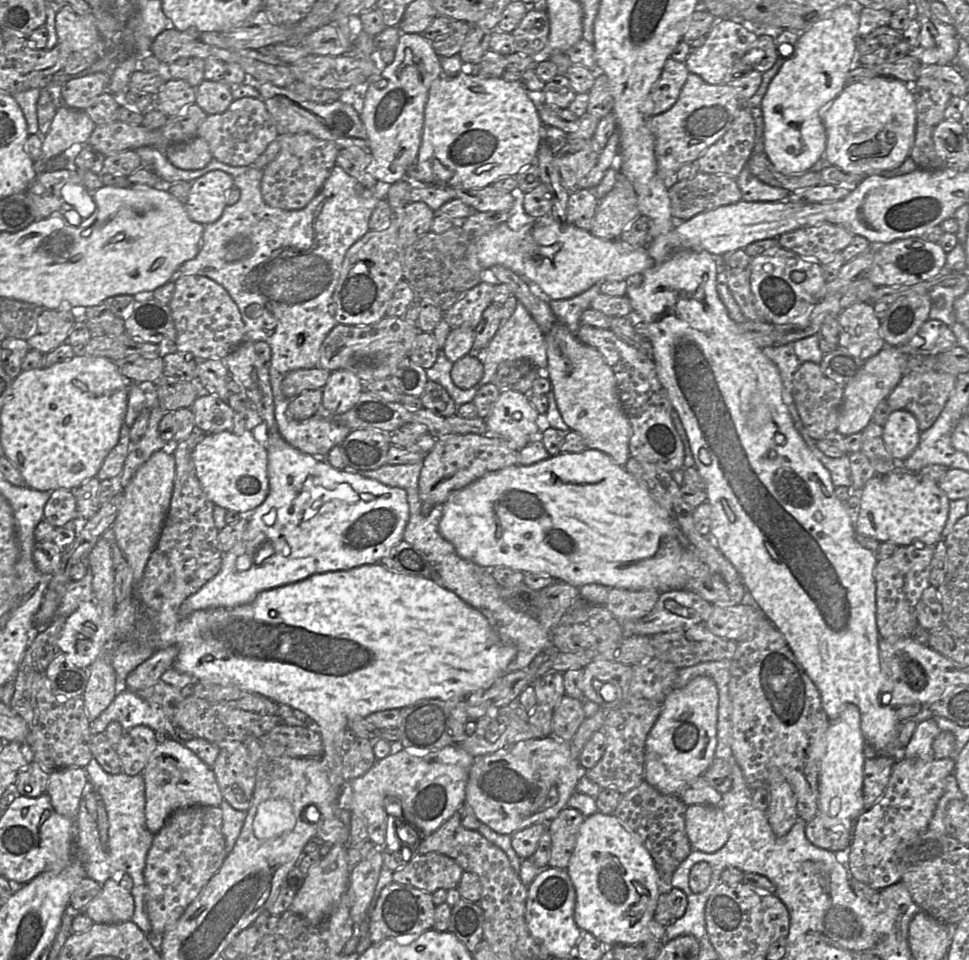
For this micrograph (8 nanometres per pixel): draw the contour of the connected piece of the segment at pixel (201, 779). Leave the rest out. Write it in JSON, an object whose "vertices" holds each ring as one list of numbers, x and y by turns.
{"vertices":[[170,738,158,744,143,772,146,795,146,825,156,835,176,810,191,806,220,806,224,800,215,774,193,751]]}

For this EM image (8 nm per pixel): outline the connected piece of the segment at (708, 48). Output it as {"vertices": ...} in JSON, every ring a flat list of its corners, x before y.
{"vertices":[[728,18,717,19,709,30,705,43,700,47,691,49,685,61,686,67,690,73,699,75,709,84,729,84,754,69,752,65,743,62,743,57,754,48,757,39,758,36,741,23]]}

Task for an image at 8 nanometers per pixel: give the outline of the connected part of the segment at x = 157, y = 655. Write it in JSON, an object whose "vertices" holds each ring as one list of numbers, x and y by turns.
{"vertices":[[175,646,157,649,150,658,127,676,125,681,127,689,137,693,153,686,167,670,173,667,177,653]]}

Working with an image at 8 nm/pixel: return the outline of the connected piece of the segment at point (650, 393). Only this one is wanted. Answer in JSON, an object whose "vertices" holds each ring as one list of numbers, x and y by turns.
{"vertices":[[581,325,575,336,596,348,614,372,621,406,632,428,630,456,655,464,669,473,684,468,684,445,671,418,673,406,658,378,653,359,618,338,610,329]]}

